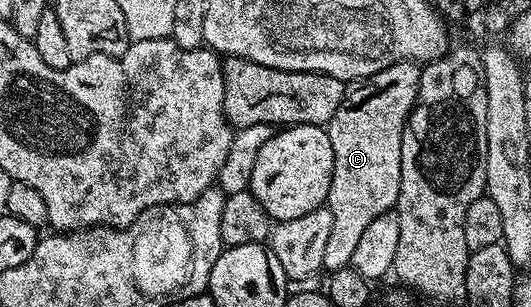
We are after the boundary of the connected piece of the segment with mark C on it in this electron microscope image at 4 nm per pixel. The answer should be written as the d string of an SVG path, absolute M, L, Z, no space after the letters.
M402 60L368 76L346 93L337 114L325 125L333 145L333 178L325 207L333 214L333 227L325 241L323 268L328 273L351 263L361 234L381 214L398 205L401 190L401 142L419 89L418 63Z

